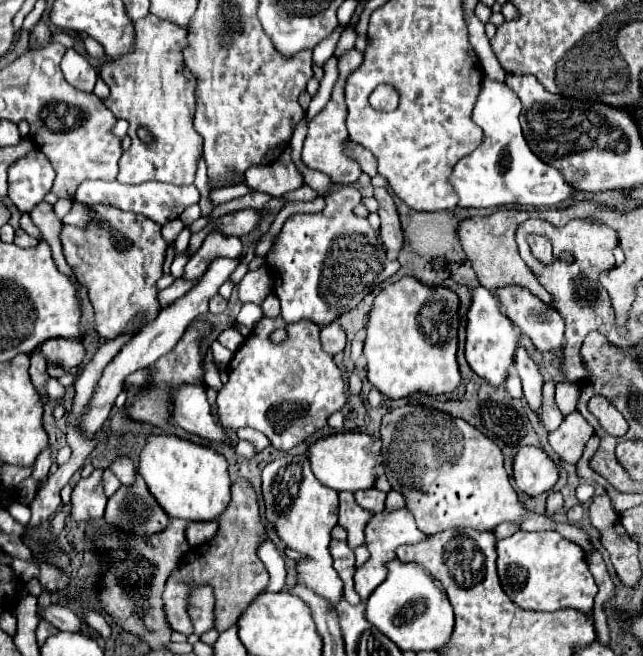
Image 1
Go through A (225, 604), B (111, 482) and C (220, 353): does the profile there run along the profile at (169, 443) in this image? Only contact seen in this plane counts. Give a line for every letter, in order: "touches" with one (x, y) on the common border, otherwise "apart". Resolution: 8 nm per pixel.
A: touches (228, 503)
B: apart
C: apart

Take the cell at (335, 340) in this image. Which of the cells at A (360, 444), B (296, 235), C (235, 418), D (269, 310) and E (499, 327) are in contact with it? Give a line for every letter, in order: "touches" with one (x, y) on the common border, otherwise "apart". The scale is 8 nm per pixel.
A: apart
B: touches (329, 324)
C: touches (323, 347)
D: apart
E: apart

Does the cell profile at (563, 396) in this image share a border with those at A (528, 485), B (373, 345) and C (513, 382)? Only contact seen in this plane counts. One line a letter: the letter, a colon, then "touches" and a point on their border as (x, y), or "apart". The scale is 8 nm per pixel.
A: apart
B: apart
C: apart

